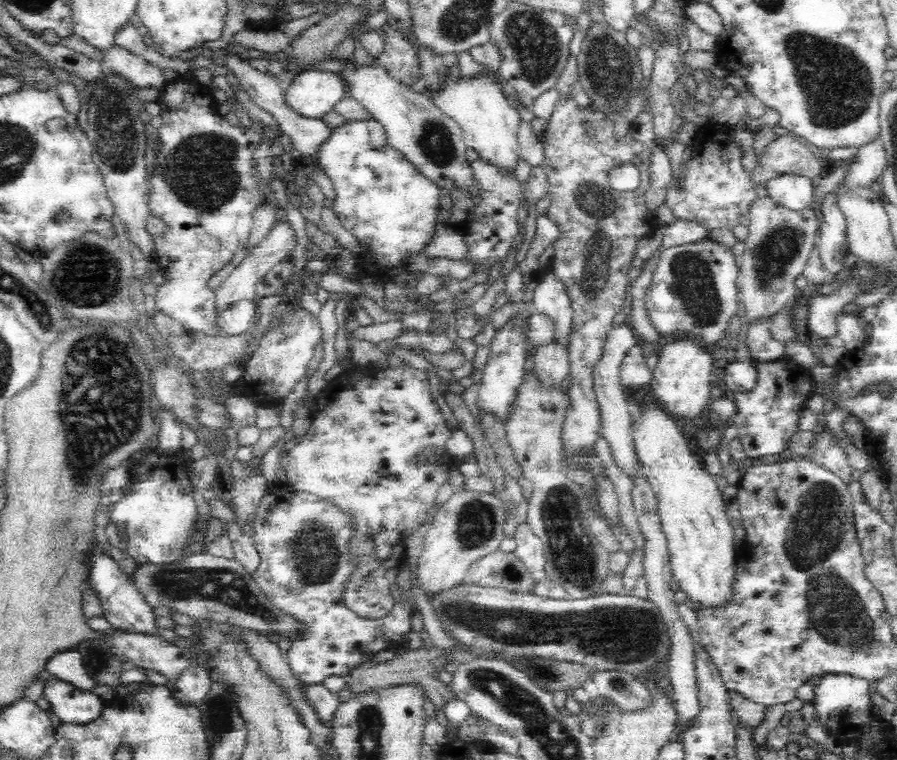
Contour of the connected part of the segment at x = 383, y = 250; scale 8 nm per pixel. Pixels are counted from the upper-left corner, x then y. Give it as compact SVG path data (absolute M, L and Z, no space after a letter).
M362 120L362 122L344 122L342 126L331 129L331 133L326 137L325 141L319 144L318 150L315 152L315 158L317 159L317 164L320 169L326 173L326 176L330 178L332 184L334 185L334 190L336 192L336 200L333 204L333 209L338 219L342 221L344 229L349 231L353 238L358 240L358 243L366 249L368 252L368 258L356 258L356 266L359 268L363 275L368 278L373 278L376 274L380 272L386 272L390 268L394 269L405 269L404 258L414 258L418 254L422 254L426 251L426 248L433 242L436 233L436 226L439 223L436 218L438 218L438 210L440 210L439 192L440 187L434 184L429 178L426 178L406 157L403 156L399 150L396 150L393 146L387 143L387 138L384 132L384 127L376 120Z

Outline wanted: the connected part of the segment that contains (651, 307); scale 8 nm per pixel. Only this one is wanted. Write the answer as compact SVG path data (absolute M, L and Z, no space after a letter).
M706 238L698 242L687 243L682 246L674 246L660 250L655 258L655 266L651 284L646 287L644 298L648 319L652 326L662 337L662 341L689 340L698 346L716 346L724 340L724 333L730 320L739 314L738 288L739 264L730 246L718 244Z

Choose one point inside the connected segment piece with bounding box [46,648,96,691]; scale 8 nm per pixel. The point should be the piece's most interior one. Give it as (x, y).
(67, 666)

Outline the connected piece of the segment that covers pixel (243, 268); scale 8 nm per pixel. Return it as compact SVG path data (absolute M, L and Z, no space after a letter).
M286 220L276 222L268 234L258 242L258 245L238 264L238 267L226 280L222 281L220 287L215 292L215 300L217 305L217 313L220 314L222 310L226 310L230 304L238 302L243 299L255 299L256 284L260 279L264 279L268 271L270 271L276 264L280 263L285 257L291 256L290 252L296 248L296 232L294 226Z

